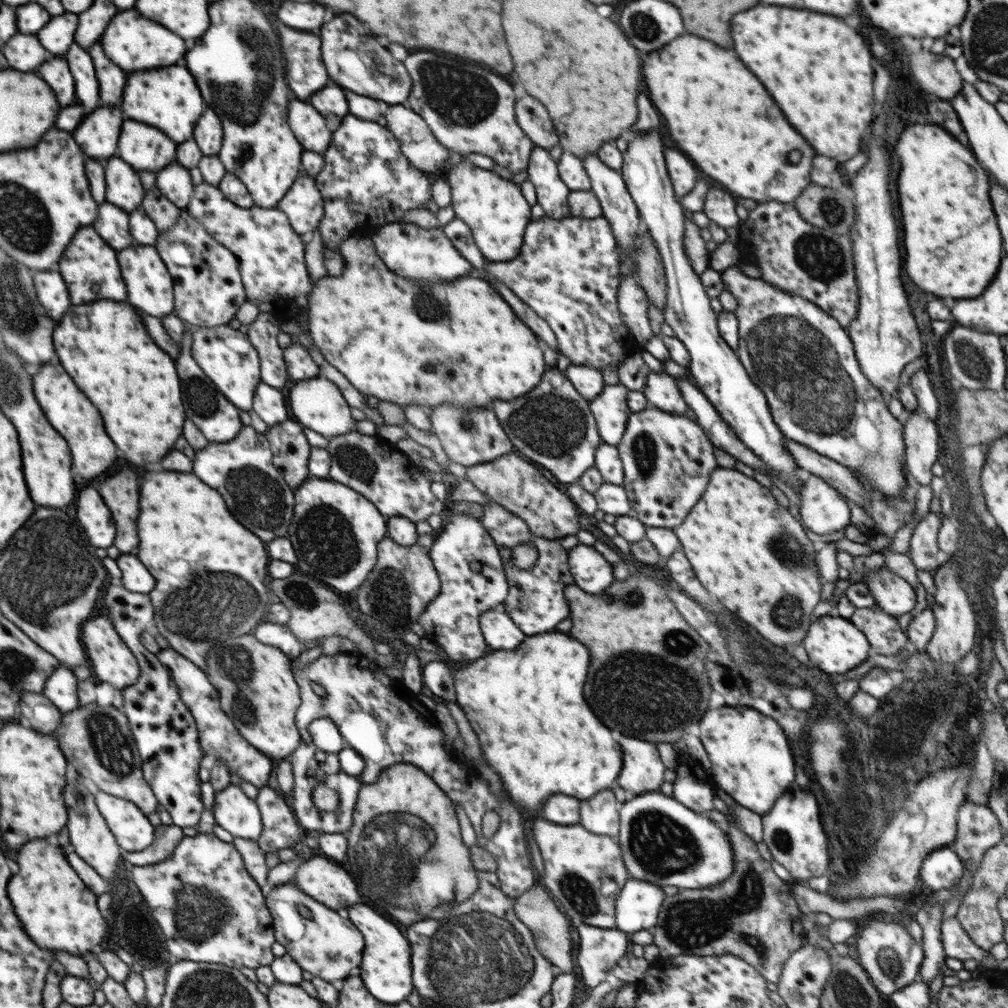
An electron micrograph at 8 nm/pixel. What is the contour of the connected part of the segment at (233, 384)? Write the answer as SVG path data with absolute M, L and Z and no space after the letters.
M229 325L214 328L198 327L193 328L191 332L191 354L207 373L208 378L211 378L226 398L235 403L237 407L246 411L252 410L255 394L262 382L259 354L252 346L248 335L240 330L234 330Z

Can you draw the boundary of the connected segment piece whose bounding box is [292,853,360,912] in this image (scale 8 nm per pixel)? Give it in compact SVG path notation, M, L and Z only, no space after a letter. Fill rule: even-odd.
M319 853L313 856L316 858L308 858L304 864L300 864L292 882L306 895L337 912L340 908L358 904L358 886L344 869L344 864L330 862Z

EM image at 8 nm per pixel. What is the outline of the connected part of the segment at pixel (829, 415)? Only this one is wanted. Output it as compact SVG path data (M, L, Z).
M739 261L733 267L721 273L721 280L725 289L736 298L738 304L738 308L734 310L734 314L738 317L739 323L739 347L736 353L740 362L747 370L748 375L750 375L752 382L755 382L760 387L760 390L763 390L764 395L767 396L767 404L776 426L780 428L786 439L808 446L809 449L815 450L818 454L831 458L852 469L854 472L860 473L868 483L872 483L878 491L882 492L882 497L900 497L904 493L904 487L908 485L906 476L904 476L904 447L906 447L904 446L904 434L902 434L902 427L904 426L885 406L879 390L862 373L852 341L848 334L846 334L844 327L840 326L835 318L828 316L824 310L816 307L812 302L800 296L777 290L761 279L742 274L741 265L742 263Z

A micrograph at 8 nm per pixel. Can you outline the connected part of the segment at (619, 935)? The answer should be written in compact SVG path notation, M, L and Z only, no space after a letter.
M589 924L575 927L580 938L576 966L584 984L593 989L604 982L608 972L619 964L631 946L630 938L618 928L601 929Z

